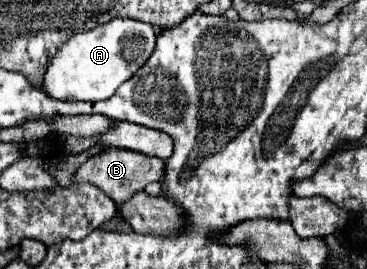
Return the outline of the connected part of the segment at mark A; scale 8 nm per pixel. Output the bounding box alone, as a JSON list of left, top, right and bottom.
[43,17,157,101]

